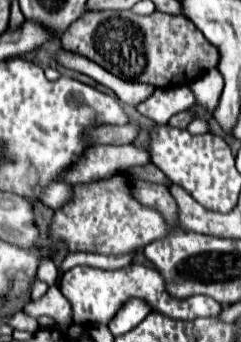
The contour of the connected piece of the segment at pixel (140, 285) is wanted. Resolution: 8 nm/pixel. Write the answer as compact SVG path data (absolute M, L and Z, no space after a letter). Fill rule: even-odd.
M130 263L128 267L122 267L122 269L114 269L114 271L110 271L110 269L106 271L106 269L98 269L98 267L90 267L90 265L72 267L70 271L66 271L62 275L60 291L72 303L74 321L84 323L84 325L94 323L94 321L108 323L116 315L120 305L130 297L144 299L144 301L148 301L148 305L154 311L160 311L168 317L178 317L178 319L196 319L196 317L210 317L210 315L220 313L220 305L206 295L194 295L194 297L188 297L182 301L172 299L166 293L164 279L156 269L144 267L144 265L134 265L134 263Z

